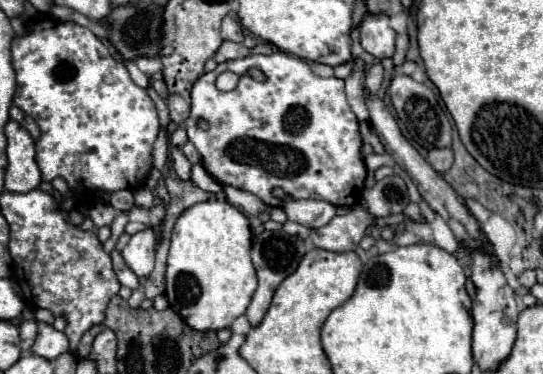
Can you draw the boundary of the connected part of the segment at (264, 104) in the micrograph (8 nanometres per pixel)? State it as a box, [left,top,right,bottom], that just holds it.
[186,51,366,207]

